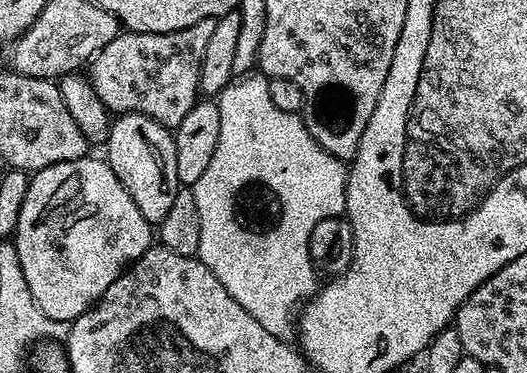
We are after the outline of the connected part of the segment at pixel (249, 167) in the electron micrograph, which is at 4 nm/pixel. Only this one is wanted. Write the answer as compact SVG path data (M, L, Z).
M244 74L239 78L233 79L220 91L216 100L218 114L222 114L222 127L218 129L218 146L214 146L214 158L210 158L210 166L206 166L202 178L198 178L196 184L191 185L194 194L194 202L198 202L198 222L202 222L202 238L198 238L198 259L226 286L226 294L250 314L250 318L256 319L274 338L288 342L294 336L294 321L301 311L302 305L311 300L318 291L316 276L318 269L312 265L310 258L310 234L314 234L314 226L331 216L343 217L346 206L346 182L348 181L348 169L345 161L338 159L334 154L330 154L320 145L306 130L303 119L295 112L281 110L274 106L270 99L269 77L263 74Z

